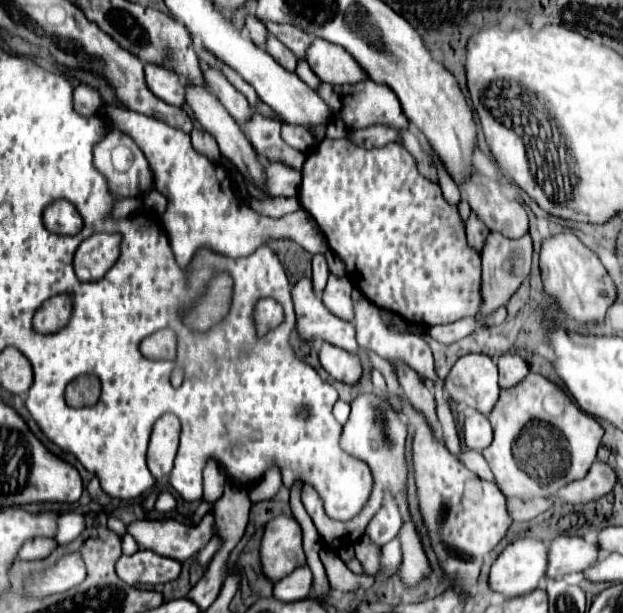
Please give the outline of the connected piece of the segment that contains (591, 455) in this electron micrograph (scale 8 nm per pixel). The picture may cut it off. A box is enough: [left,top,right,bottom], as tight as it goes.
[482,373,604,501]

